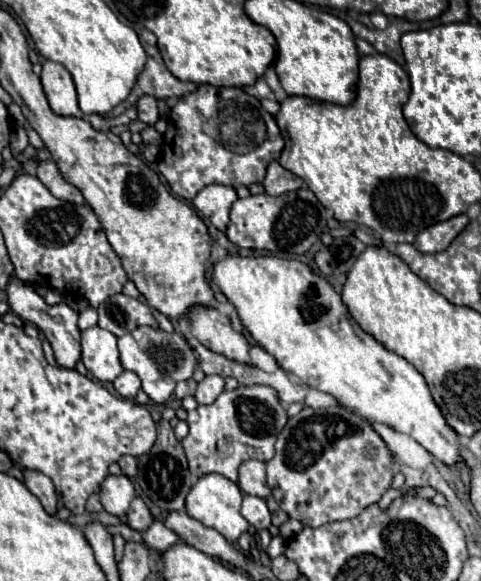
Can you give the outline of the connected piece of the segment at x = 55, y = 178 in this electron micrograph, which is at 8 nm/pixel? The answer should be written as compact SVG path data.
M52 160L46 162L38 162L38 170L36 170L38 180L60 200L64 202L72 202L72 204L84 204L84 196L80 196L80 190L70 186L62 174L58 172L56 164Z

